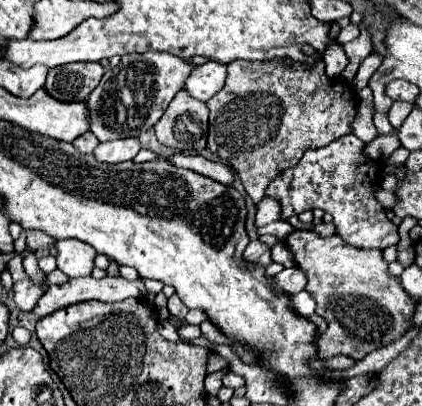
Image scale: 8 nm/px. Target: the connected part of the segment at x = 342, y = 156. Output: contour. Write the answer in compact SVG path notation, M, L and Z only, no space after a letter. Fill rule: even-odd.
M345 134L325 148L307 150L297 166L283 170L273 182L269 182L265 196L273 198L281 206L281 220L299 216L305 210L321 208L335 218L337 234L347 244L363 250L385 250L399 242L397 226L387 220L385 210L375 200L375 188L383 178L379 162L363 154L365 142L355 134ZM373 174L373 176L371 176Z

